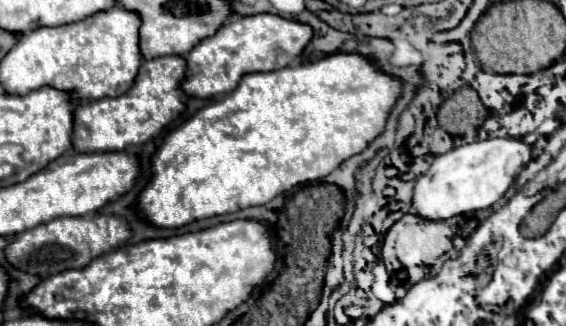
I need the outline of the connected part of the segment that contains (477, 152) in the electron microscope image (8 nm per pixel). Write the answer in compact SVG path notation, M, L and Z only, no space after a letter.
M487 139L461 145L435 157L427 173L413 187L411 213L427 221L449 219L461 213L489 209L513 185L519 171L531 161L531 147L521 139Z

